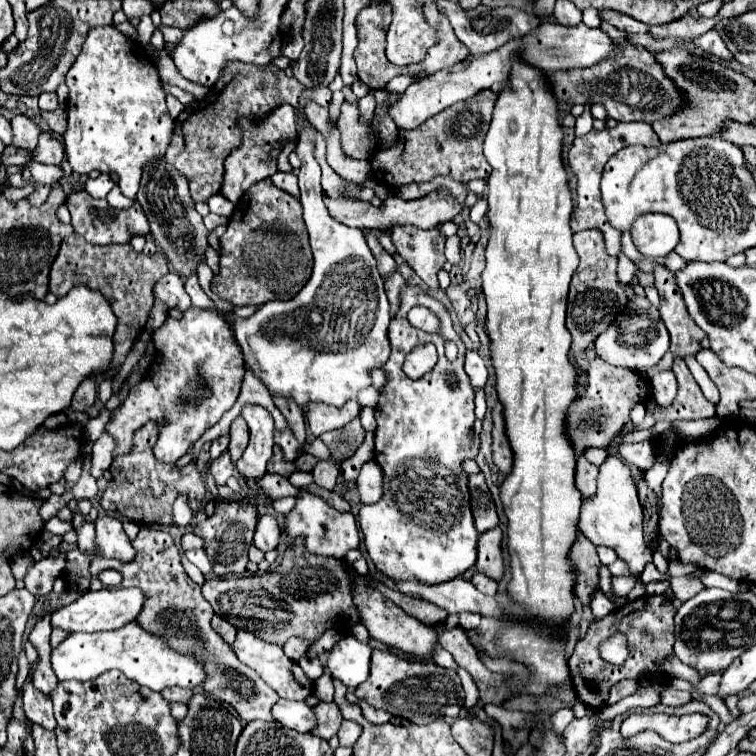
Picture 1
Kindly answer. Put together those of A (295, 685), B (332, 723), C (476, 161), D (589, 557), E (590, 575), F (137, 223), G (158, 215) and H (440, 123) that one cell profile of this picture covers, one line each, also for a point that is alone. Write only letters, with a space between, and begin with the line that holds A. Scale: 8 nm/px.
A
B
C H
D E
F
G

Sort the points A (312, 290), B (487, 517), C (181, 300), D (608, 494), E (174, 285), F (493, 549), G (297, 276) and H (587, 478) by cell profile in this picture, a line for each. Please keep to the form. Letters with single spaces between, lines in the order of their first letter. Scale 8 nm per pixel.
A
B
C E
D
F
G
H

